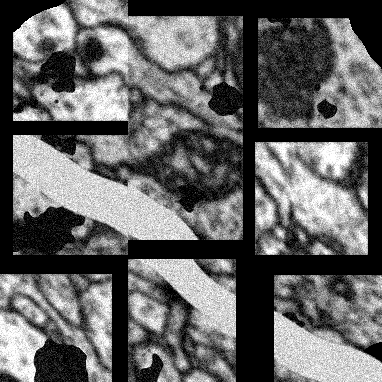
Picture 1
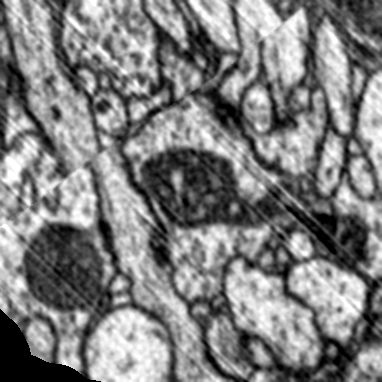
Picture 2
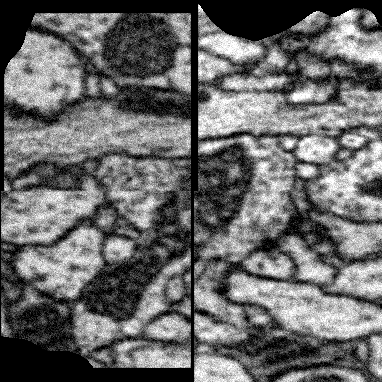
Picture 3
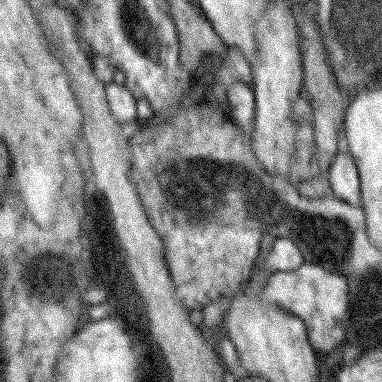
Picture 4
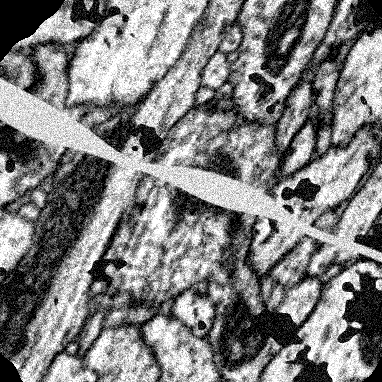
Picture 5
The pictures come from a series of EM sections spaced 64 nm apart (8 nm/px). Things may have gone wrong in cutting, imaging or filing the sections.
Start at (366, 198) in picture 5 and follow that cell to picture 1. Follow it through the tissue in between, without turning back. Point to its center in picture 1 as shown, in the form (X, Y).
(58, 290)

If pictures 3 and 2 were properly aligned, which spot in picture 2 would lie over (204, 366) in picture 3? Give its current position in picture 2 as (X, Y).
(371, 136)

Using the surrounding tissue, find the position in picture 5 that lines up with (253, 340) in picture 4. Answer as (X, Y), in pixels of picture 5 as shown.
(116, 344)

